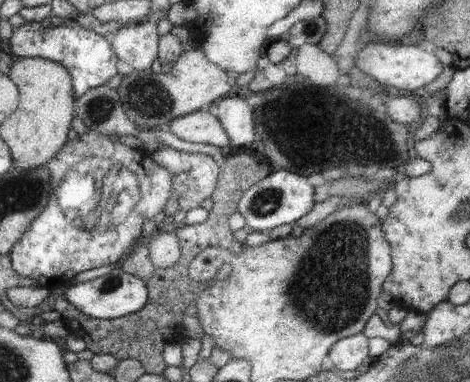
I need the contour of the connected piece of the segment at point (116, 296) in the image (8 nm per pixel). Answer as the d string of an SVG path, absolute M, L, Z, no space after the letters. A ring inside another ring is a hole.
M120 267L92 280L73 282L73 285L66 287L60 294L78 312L95 319L115 319L129 313L135 314L147 303L145 281L139 276L121 271Z

